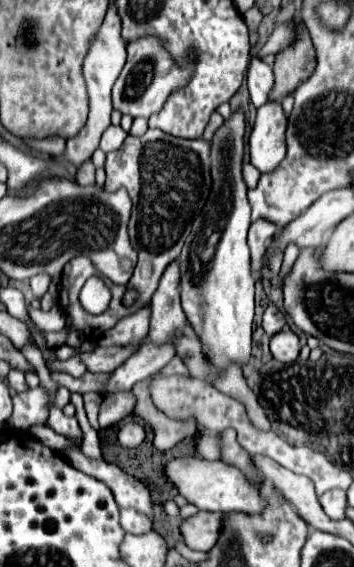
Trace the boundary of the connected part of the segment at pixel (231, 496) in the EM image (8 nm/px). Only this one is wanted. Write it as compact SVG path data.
M183 456L183 458L173 458L165 464L165 476L175 484L179 494L195 504L199 510L209 510L209 512L249 512L257 514L265 506L265 502L257 494L257 486L249 484L245 476L241 476L239 468L233 468L221 460L203 460L195 456Z

